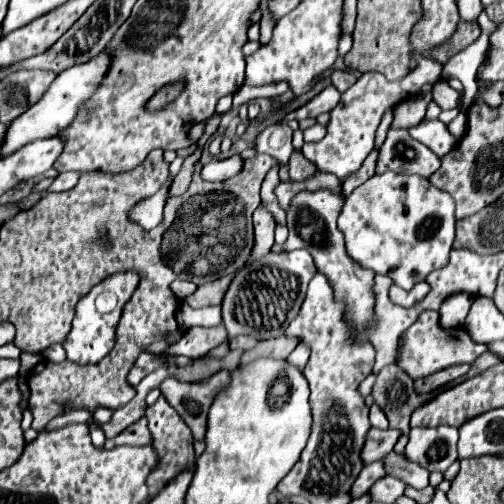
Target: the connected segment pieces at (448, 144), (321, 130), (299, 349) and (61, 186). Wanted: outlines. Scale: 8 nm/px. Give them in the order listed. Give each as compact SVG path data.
M422 120L418 126L412 126L408 132L414 140L432 148L438 156L444 156L456 144L456 140L446 128L446 124L442 124L440 120Z
M316 122L314 126L310 126L310 128L304 130L304 140L306 140L306 142L316 142L316 140L322 140L324 134L326 134L326 128Z
M298 344L298 346L292 350L292 354L288 356L288 364L296 366L298 370L302 370L302 368L306 366L306 362L308 362L308 356L310 356L310 350L308 350L304 344Z
M66 172L66 174L58 174L56 180L52 182L52 186L48 188L50 192L62 192L62 190L70 190L80 178L80 172Z

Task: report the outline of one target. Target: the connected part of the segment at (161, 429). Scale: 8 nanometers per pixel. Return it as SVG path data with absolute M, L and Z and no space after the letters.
M160 396L158 402L146 410L146 418L148 418L148 428L150 428L152 436L154 436L154 444L152 446L156 448L158 456L162 458L162 466L158 466L156 472L148 480L150 492L154 496L162 488L166 488L166 484L170 480L174 480L178 474L182 474L188 468L194 468L196 456L194 456L194 438L192 438L192 432L190 432L188 424L184 424L182 416L168 404L168 400L164 396Z

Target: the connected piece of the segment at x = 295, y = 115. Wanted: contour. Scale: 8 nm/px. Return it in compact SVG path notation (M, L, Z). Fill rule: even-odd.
M330 84L320 94L316 94L308 104L300 106L298 110L288 112L284 116L284 120L302 120L302 118L308 118L308 116L316 118L320 112L330 112L340 102L340 96L342 94L338 92L338 88L334 84Z

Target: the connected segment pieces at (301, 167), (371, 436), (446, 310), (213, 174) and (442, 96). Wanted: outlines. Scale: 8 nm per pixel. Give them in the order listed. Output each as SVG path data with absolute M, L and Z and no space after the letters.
M294 150L294 154L290 156L290 180L302 182L306 178L312 178L314 172L318 172L318 168L314 164L310 164L310 160L304 158L304 154L300 150Z
M370 428L366 434L366 442L362 448L362 462L370 464L376 460L382 460L388 452L392 452L396 440L400 438L400 432L388 428L388 430L378 430L378 428Z
M466 292L448 296L440 308L440 324L444 328L460 328L470 312L470 306L472 306L472 296Z
M234 154L226 160L214 160L210 164L206 164L202 168L202 178L204 180L210 180L210 182L222 182L222 180L228 180L236 174L240 174L244 168L244 160L240 154Z
M440 80L434 84L432 98L442 110L450 110L450 108L458 106L458 92L454 88L450 88L450 84L446 80Z

